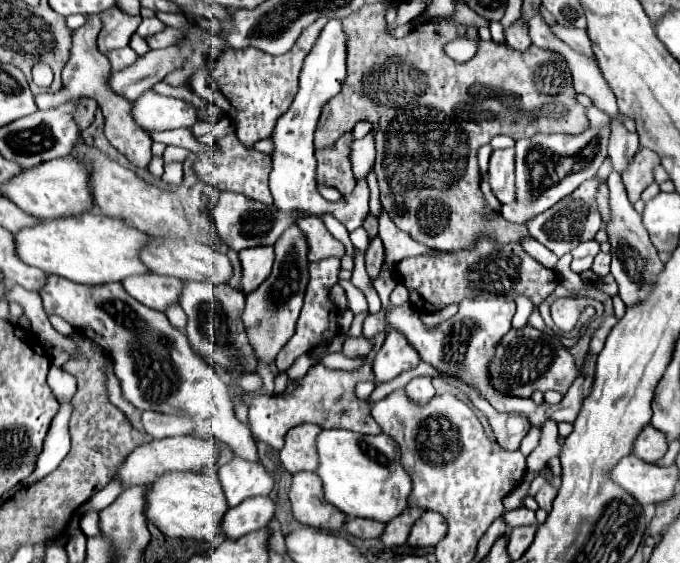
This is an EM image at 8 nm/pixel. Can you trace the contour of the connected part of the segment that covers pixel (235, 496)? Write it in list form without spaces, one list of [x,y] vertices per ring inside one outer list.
[[[233,458],[229,464],[218,466],[217,476],[211,478],[223,486],[229,506],[237,506],[251,496],[265,496],[275,484],[275,478],[261,462],[243,462],[243,458]]]

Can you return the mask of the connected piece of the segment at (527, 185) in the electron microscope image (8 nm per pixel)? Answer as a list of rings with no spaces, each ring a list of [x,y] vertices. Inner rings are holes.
[[[611,126],[589,128],[583,134],[549,134],[517,140],[515,144],[515,164],[517,164],[517,200],[513,204],[501,206],[503,218],[509,222],[525,224],[543,210],[557,204],[567,194],[575,192],[585,180],[595,178],[599,166],[607,158],[607,142],[611,136]]]

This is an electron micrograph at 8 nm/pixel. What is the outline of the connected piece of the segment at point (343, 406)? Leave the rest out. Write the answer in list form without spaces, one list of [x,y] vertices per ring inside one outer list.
[[[365,362],[357,370],[329,370],[323,364],[311,366],[305,378],[299,380],[299,386],[289,396],[257,396],[249,406],[251,432],[273,446],[275,450],[283,448],[287,430],[311,422],[321,428],[345,428],[359,434],[379,434],[377,422],[371,418],[369,406],[355,396],[355,384],[361,380],[373,380],[371,364]]]

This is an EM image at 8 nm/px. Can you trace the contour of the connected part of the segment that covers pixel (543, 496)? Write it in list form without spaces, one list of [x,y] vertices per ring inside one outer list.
[[[545,484],[539,492],[537,492],[537,496],[535,496],[535,500],[539,502],[539,508],[543,508],[543,510],[551,510],[551,504],[553,504],[553,500],[555,500],[555,496],[557,496],[557,488],[553,486],[553,484]]]

